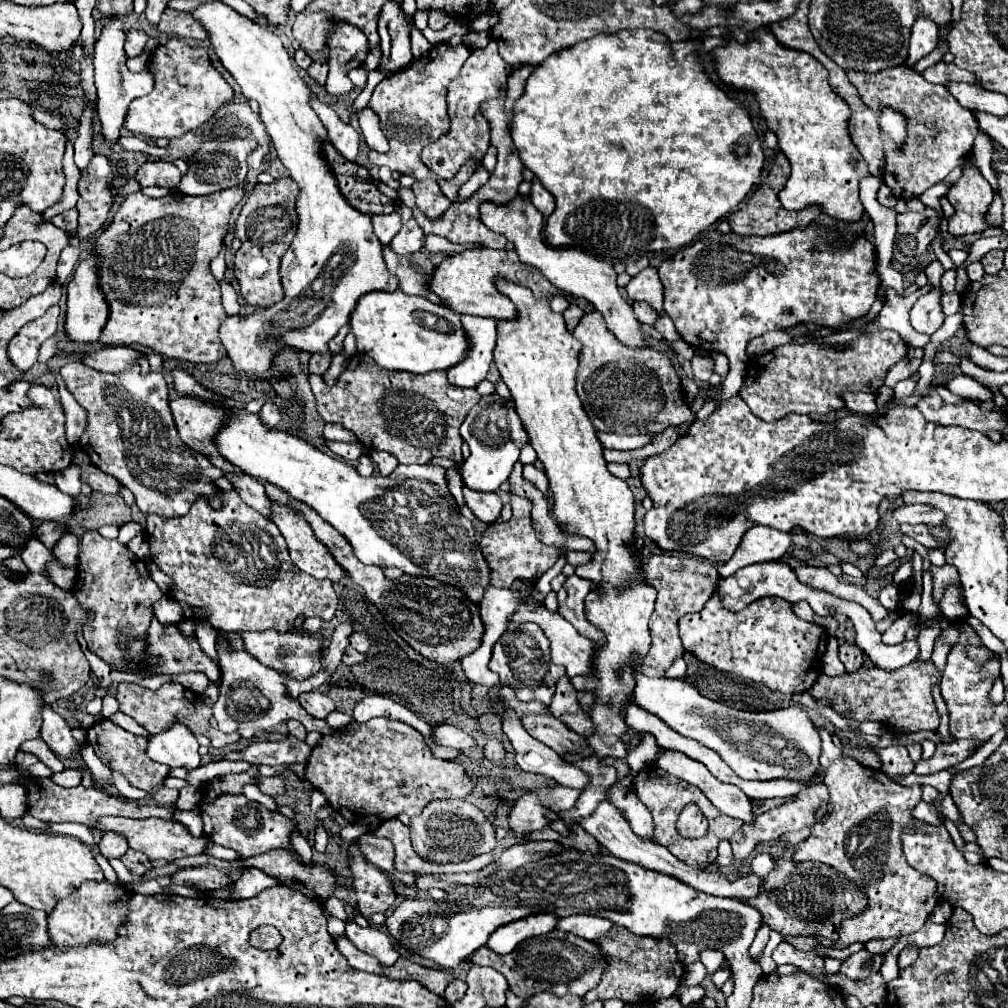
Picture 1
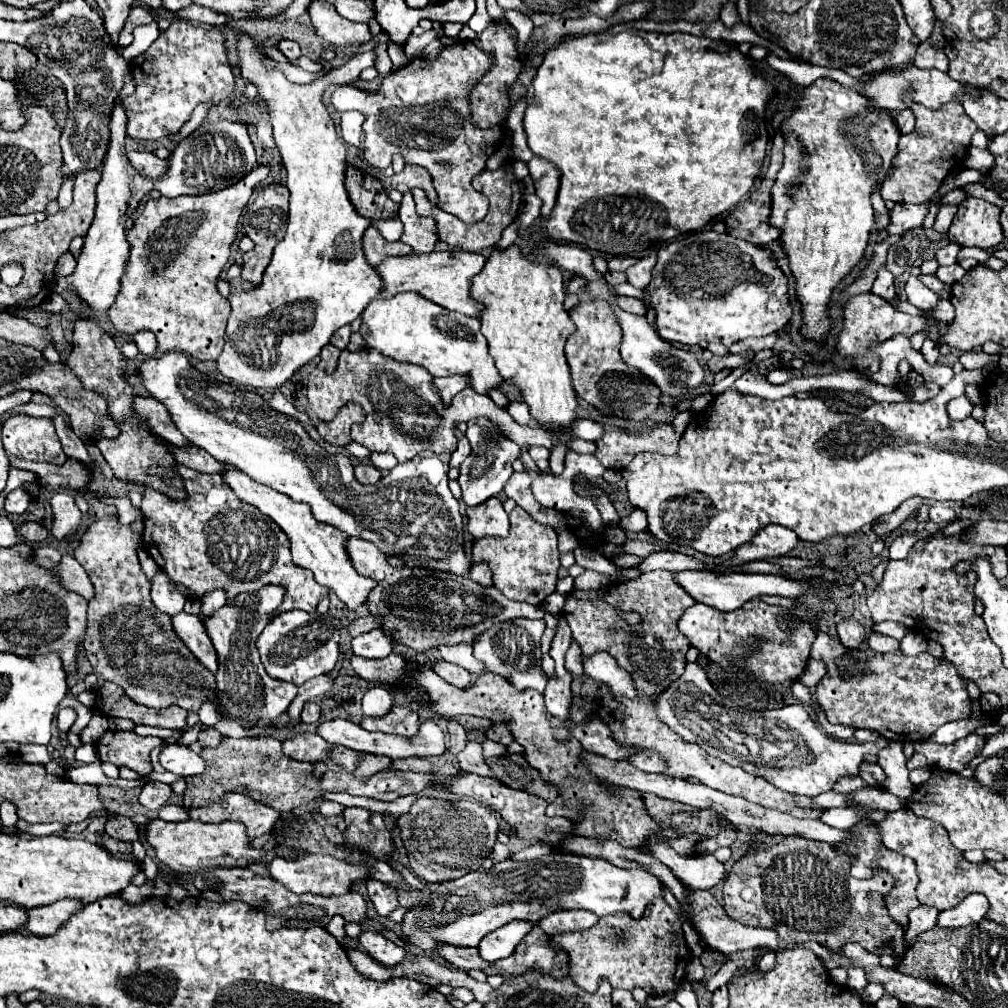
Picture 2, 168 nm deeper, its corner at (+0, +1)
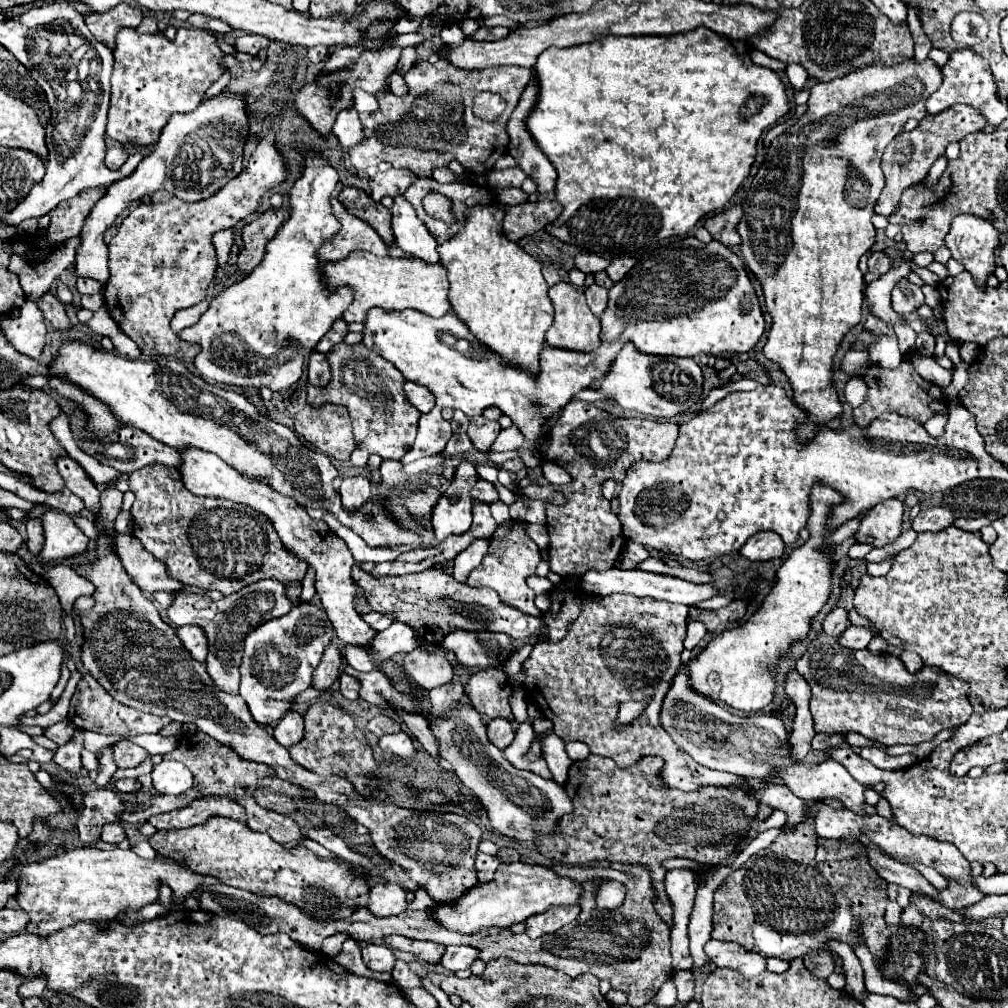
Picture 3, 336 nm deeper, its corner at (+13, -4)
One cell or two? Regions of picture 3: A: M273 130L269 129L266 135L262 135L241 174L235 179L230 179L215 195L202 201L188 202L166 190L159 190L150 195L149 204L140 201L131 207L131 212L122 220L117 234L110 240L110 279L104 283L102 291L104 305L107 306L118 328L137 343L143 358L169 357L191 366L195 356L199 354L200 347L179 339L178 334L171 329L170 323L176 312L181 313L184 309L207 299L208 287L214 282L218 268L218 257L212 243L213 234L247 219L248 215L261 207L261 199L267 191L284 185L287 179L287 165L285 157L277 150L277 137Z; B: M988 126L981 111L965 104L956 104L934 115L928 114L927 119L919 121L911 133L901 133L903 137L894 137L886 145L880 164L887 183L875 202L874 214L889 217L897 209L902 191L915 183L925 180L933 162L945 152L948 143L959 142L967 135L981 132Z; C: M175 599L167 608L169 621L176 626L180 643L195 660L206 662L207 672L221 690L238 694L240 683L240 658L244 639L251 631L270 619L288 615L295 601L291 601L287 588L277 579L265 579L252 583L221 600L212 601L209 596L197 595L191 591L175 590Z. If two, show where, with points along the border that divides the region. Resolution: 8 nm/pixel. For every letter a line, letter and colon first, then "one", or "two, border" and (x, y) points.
A: one
B: one
C: two, border (177, 628), (181, 625), (196, 624), (204, 632), (208, 643), (206, 661)

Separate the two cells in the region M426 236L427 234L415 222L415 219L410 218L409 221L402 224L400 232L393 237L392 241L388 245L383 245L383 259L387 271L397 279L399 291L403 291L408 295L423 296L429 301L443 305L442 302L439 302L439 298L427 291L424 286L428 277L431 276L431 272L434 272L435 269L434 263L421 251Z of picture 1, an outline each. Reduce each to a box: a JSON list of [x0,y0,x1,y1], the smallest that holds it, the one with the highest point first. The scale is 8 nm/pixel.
[[389,218,426,255],[382,244,443,305]]

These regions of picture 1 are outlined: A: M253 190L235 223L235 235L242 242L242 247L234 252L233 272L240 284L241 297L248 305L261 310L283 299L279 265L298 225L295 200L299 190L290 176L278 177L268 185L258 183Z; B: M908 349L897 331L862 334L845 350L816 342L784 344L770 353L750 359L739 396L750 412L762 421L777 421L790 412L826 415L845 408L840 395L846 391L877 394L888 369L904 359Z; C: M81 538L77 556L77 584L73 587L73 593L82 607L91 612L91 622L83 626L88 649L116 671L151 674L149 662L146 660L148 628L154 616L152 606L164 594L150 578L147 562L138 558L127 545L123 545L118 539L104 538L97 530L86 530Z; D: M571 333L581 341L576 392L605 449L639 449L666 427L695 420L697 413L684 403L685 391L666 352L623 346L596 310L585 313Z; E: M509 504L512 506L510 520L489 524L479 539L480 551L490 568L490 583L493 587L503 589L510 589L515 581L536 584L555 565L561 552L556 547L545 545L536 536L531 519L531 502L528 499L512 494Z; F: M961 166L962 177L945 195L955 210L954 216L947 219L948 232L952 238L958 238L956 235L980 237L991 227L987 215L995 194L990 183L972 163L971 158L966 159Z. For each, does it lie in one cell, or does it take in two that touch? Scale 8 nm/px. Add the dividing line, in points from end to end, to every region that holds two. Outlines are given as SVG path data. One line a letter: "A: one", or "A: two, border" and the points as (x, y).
A: one
B: one
C: one
D: two, border (597, 431), (623, 434), (648, 433), (652, 436)
E: one
F: one

